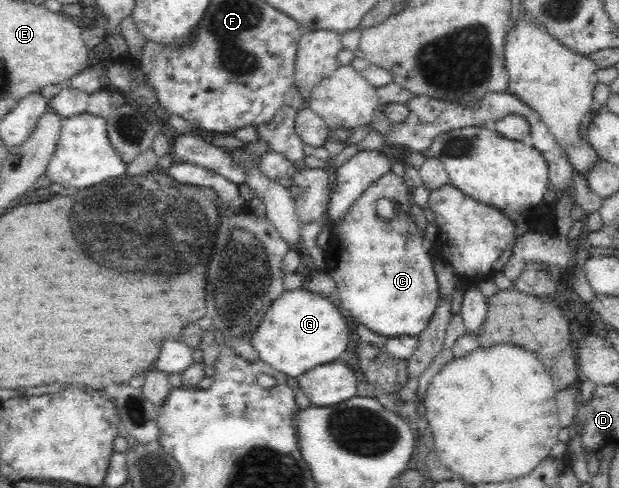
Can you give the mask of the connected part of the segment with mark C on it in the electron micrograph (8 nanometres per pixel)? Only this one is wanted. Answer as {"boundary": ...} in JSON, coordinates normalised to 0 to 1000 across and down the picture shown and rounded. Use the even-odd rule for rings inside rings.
{"boundary":[[[632,348],[625,350],[590,387],[590,393],[540,463],[538,492],[523,514],[523,551],[541,576],[553,645],[574,652],[577,660],[590,664],[596,676],[624,691],[675,689],[687,676],[704,627],[711,621],[703,553],[696,527],[690,518],[691,496],[682,486],[682,475],[666,449],[659,445],[664,420],[666,412],[651,363]],[[612,406],[625,406],[635,414],[638,445],[632,451],[609,445],[606,424]]]}

